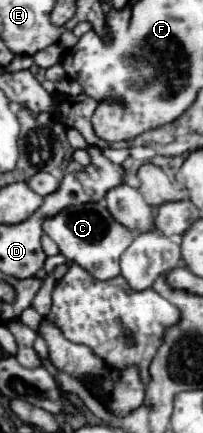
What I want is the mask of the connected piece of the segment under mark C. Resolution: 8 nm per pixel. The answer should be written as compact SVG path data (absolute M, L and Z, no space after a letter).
M106 202L70 208L44 222L44 232L58 244L60 252L74 264L82 266L96 280L110 280L120 276L120 256L132 244L134 232L118 224L106 208Z

